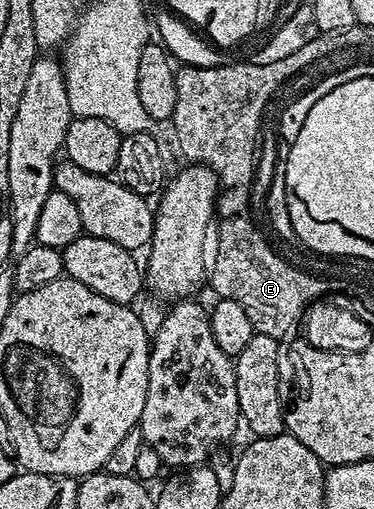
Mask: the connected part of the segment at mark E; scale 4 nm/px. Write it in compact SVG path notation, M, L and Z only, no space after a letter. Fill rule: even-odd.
M309 48L298 50L291 58L283 58L283 62L258 64L255 68L238 68L235 62L224 62L214 68L192 68L181 66L176 69L177 101L173 111L171 127L177 131L177 144L186 156L186 161L195 164L208 164L217 173L222 185L230 184L230 188L222 187L217 198L216 215L225 220L233 220L229 224L229 232L233 236L221 236L217 240L217 265L212 265L207 276L208 287L213 287L220 299L239 302L243 310L247 310L247 318L251 318L254 333L262 332L268 336L285 338L293 327L298 327L306 309L314 301L320 301L326 294L325 284L317 276L309 272L300 272L293 264L288 264L281 256L273 253L273 248L257 233L257 228L249 220L241 217L241 212L249 208L248 188L253 184L253 152L257 148L256 132L261 128L261 115L265 112L265 103L273 96L273 91L284 80L292 78L308 66L312 51Z

